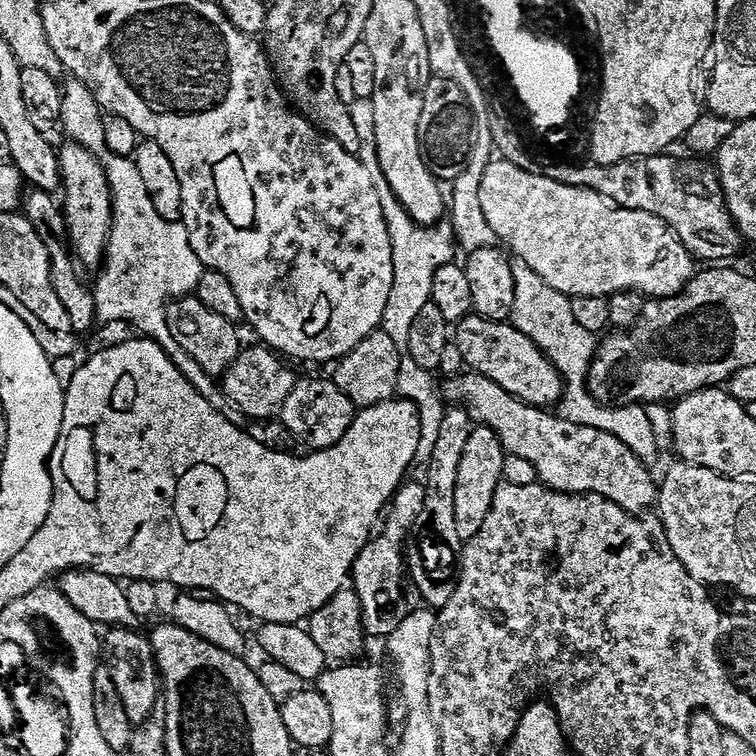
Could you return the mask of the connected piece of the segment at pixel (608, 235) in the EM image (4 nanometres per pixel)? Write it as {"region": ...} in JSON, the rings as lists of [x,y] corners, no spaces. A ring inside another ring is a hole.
{"region":[[[496,158],[493,159],[489,168],[486,170],[486,174],[482,177],[480,194],[482,211],[486,214],[486,221],[489,222],[489,226],[494,230],[497,241],[500,241],[515,259],[526,262],[526,266],[530,266],[530,270],[534,270],[534,274],[538,274],[538,278],[545,280],[548,285],[554,290],[561,292],[563,296],[569,298],[607,298],[613,296],[615,292],[639,292],[648,298],[676,296],[692,281],[693,276],[698,271],[698,264],[692,253],[686,250],[686,246],[680,241],[676,231],[665,220],[649,212],[639,212],[638,210],[630,210],[629,208],[618,206],[613,200],[606,198],[602,194],[598,194],[594,190],[586,190],[578,186],[566,186],[562,182],[554,182],[550,178],[546,178],[539,171],[527,172],[511,164],[509,160]]]}

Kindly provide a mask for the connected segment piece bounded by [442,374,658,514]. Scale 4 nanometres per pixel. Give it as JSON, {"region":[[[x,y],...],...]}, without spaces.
{"region":[[[461,374],[451,377],[445,384],[442,388],[443,399],[456,406],[467,406],[473,421],[495,430],[504,444],[505,453],[526,458],[526,462],[530,462],[536,468],[539,483],[545,488],[553,488],[555,492],[576,492],[580,496],[601,496],[633,514],[644,514],[657,507],[658,484],[657,481],[652,481],[652,476],[648,473],[651,472],[649,465],[641,462],[638,454],[634,454],[634,450],[630,450],[626,442],[614,438],[614,434],[594,430],[594,426],[578,426],[559,414],[535,408],[532,404],[514,398],[514,394],[506,394],[506,390],[498,386],[498,382],[490,382],[490,378],[485,376]]]}

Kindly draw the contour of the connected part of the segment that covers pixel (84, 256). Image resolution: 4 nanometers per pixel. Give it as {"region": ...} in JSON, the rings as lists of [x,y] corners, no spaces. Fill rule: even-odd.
{"region":[[[75,142],[59,149],[62,177],[62,209],[68,223],[69,241],[85,269],[99,269],[108,255],[108,236],[112,232],[112,187],[100,161]]]}

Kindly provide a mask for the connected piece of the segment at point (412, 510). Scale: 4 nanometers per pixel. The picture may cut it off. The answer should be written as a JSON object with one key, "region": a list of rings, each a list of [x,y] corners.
{"region":[[[406,482],[396,491],[386,512],[387,528],[380,537],[369,540],[368,545],[358,554],[350,577],[364,611],[364,631],[369,637],[387,638],[404,620],[410,605],[404,601],[404,588],[400,585],[400,575],[406,572],[406,544],[410,529],[415,525],[418,514],[426,506],[426,487],[423,483]]]}

